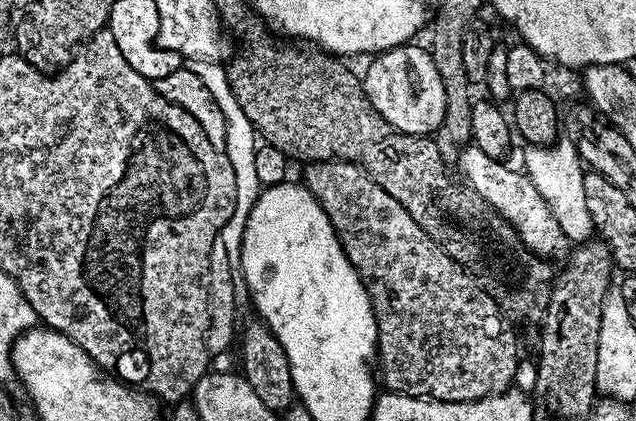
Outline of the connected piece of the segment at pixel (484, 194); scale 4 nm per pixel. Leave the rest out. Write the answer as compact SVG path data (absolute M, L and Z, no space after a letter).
M469 144L463 147L456 160L461 172L464 174L465 183L472 192L488 206L491 206L497 214L500 214L512 227L519 232L519 238L529 251L543 258L563 259L570 250L570 243L561 230L558 220L555 220L549 206L542 199L533 182L528 178L527 173L519 169L510 170L503 161L490 158L484 154L476 145Z

